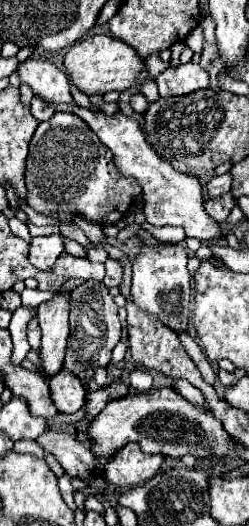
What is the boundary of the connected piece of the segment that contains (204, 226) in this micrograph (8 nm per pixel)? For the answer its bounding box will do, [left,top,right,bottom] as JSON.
[30,96,221,241]

